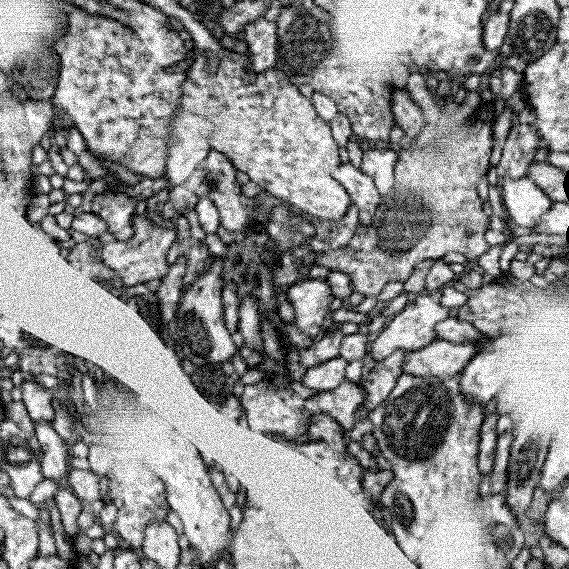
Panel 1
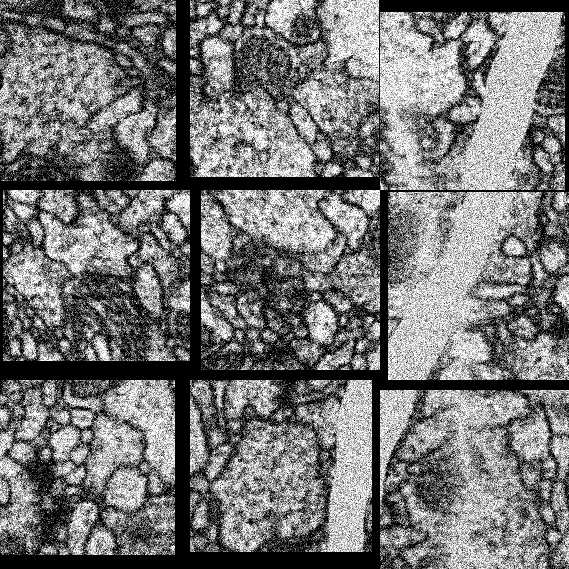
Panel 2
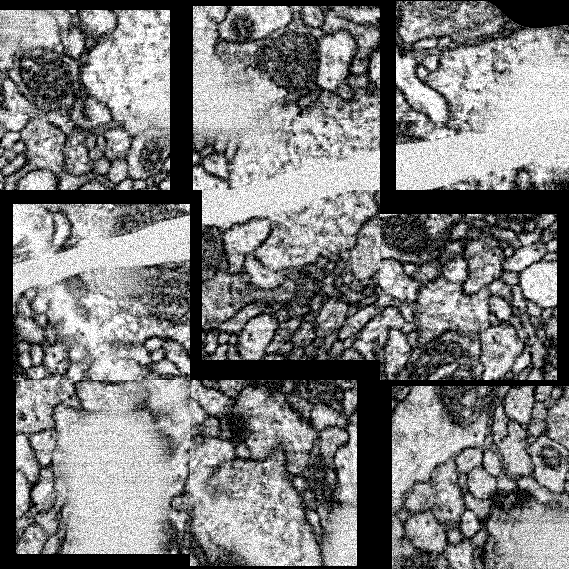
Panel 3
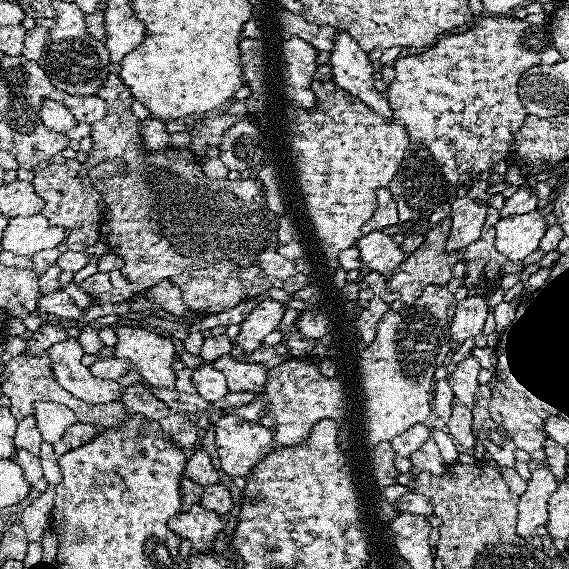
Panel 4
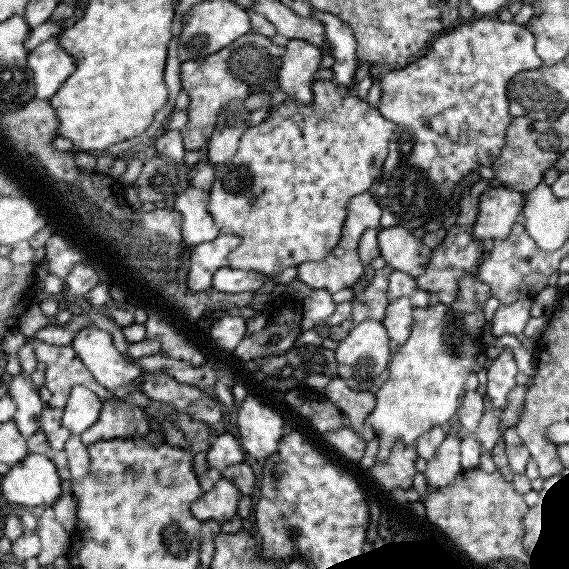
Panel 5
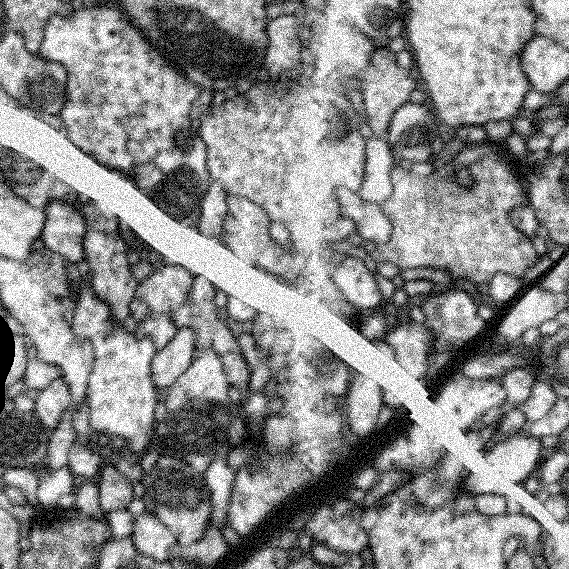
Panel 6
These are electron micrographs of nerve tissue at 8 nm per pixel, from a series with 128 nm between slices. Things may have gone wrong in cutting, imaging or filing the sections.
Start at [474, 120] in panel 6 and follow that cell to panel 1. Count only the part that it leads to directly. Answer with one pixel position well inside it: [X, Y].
[421, 5]

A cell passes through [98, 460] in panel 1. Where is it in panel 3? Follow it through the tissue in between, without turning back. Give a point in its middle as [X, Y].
[472, 458]

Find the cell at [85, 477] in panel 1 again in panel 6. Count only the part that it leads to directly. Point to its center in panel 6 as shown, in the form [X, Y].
[115, 493]

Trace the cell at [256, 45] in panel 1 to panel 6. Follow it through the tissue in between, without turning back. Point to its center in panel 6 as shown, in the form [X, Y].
[283, 54]

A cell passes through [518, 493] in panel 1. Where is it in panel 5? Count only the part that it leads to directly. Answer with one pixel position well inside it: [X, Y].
[28, 407]

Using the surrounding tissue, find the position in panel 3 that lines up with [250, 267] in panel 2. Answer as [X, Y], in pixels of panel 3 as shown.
[337, 283]

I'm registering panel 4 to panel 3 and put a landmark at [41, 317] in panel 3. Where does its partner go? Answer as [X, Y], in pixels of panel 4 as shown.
[79, 284]

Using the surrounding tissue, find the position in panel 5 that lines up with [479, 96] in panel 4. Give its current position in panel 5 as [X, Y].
[467, 101]

